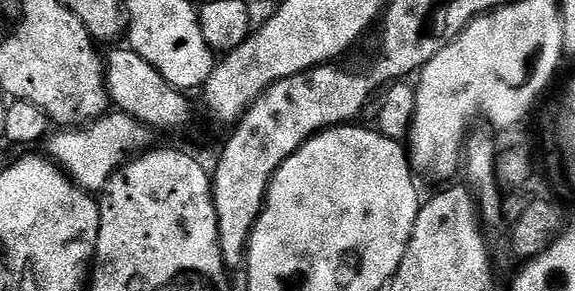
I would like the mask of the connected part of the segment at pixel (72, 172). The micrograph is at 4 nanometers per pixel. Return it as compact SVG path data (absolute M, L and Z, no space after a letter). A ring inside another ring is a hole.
M108 113L95 122L74 129L63 129L46 140L46 154L56 167L62 167L71 182L88 193L102 192L115 172L136 153L148 150L148 128L133 117L122 113Z

